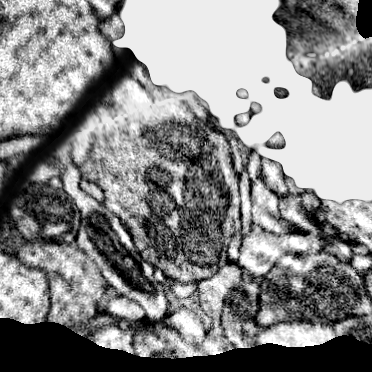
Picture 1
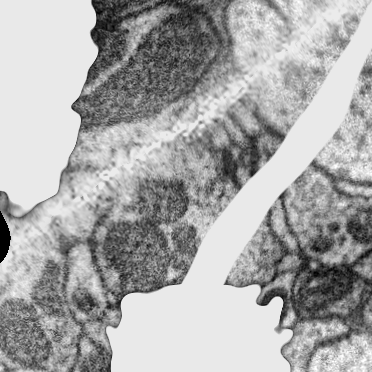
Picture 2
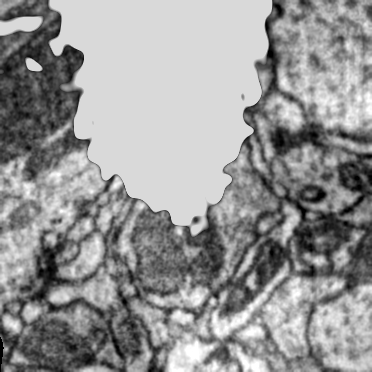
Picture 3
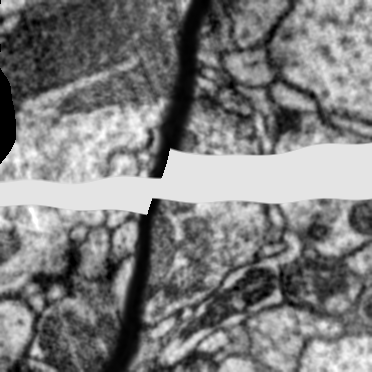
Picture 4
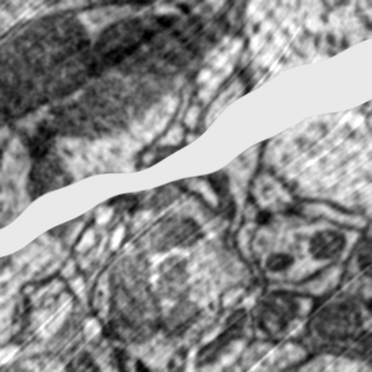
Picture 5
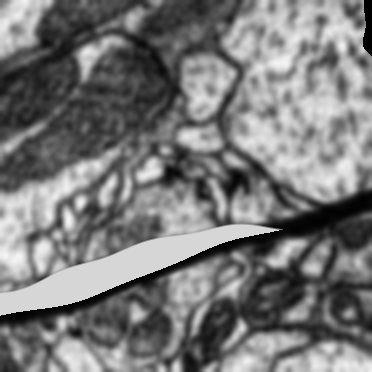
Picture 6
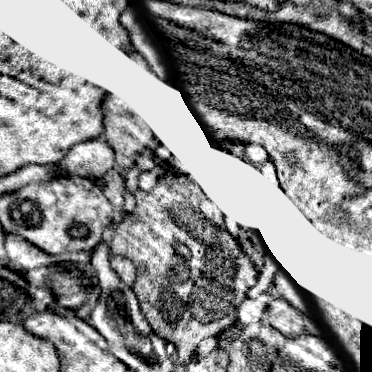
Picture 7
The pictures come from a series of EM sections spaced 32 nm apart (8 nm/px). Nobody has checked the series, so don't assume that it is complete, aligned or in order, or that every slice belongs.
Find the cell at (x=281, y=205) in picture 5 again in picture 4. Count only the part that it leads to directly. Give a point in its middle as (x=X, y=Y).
(x=291, y=101)

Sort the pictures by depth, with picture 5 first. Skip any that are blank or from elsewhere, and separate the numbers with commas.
5, 7, 3, 1, 4, 6, 2

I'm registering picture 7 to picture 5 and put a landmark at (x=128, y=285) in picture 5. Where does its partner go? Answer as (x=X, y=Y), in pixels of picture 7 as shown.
(x=217, y=271)

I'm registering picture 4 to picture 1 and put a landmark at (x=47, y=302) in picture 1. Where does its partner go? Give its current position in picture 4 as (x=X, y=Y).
(x=302, y=363)

